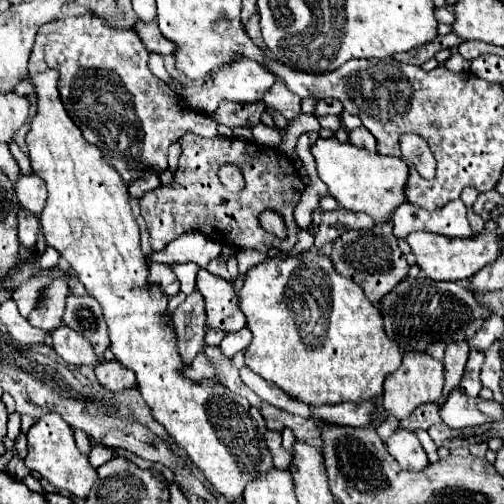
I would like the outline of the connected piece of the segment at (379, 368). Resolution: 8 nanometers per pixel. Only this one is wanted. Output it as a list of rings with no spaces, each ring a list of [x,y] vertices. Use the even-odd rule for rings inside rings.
[[[305,251],[301,255],[287,255],[285,259],[265,259],[263,263],[251,267],[245,273],[243,279],[243,287],[237,293],[237,305],[241,309],[241,313],[247,319],[247,327],[253,333],[253,341],[245,351],[245,363],[251,371],[255,371],[257,375],[261,375],[267,381],[273,381],[277,387],[281,387],[283,391],[291,393],[293,397],[297,397],[299,401],[305,401],[309,405],[335,405],[335,403],[345,403],[345,401],[367,401],[367,399],[377,399],[383,395],[383,381],[387,379],[389,373],[393,373],[399,365],[401,365],[401,357],[403,351],[399,349],[399,345],[395,345],[395,341],[391,341],[391,337],[387,337],[385,329],[383,329],[383,315],[379,313],[379,309],[367,301],[363,289],[359,289],[359,285],[355,285],[355,281],[349,281],[345,277],[339,277],[339,273],[335,273],[335,267],[331,265],[331,259],[325,255],[319,255],[317,251]]]

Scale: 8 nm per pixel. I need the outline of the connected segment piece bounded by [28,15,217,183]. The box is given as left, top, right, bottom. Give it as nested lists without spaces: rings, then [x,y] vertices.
[[[83,15],[83,17],[61,17],[43,25],[35,35],[35,45],[28,61],[29,73],[37,73],[47,67],[59,69],[61,73],[59,93],[61,93],[63,105],[67,107],[69,117],[81,129],[83,137],[101,149],[107,163],[127,183],[147,173],[147,169],[161,175],[169,167],[167,149],[181,135],[185,133],[197,133],[201,137],[217,135],[215,119],[187,109],[187,103],[183,101],[183,97],[173,93],[165,81],[161,81],[149,71],[147,59],[149,59],[149,51],[145,49],[141,37],[135,31],[109,29],[99,17]]]

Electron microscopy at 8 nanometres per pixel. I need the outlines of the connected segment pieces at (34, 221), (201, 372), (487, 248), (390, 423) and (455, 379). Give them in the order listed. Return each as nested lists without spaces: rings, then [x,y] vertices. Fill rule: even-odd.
[[[23,209],[19,211],[19,241],[25,247],[35,245],[37,235],[39,235],[39,217],[35,217],[33,213],[23,213]]]
[[[201,351],[201,353],[193,359],[193,363],[187,367],[185,375],[187,375],[189,379],[193,379],[193,381],[205,379],[205,377],[215,379],[215,365],[213,365],[213,363],[203,355],[203,351]]]
[[[493,221],[487,223],[487,229],[479,233],[475,239],[453,239],[437,233],[415,231],[407,237],[411,253],[417,259],[417,265],[425,271],[425,275],[433,281],[461,281],[473,277],[481,267],[495,261],[501,255],[501,235],[497,233],[497,225]]]
[[[388,416],[383,424],[377,429],[377,433],[383,442],[399,428],[399,421],[392,416]]]
[[[455,341],[451,345],[447,345],[445,351],[445,387],[443,387],[442,398],[445,400],[447,395],[459,387],[459,381],[463,377],[465,371],[465,363],[469,357],[469,345],[467,341]]]

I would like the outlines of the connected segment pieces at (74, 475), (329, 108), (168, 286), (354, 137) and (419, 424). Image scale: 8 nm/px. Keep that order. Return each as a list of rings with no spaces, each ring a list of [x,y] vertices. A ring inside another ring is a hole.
[[[47,413],[29,429],[27,451],[29,453],[25,457],[25,465],[31,471],[39,473],[45,481],[49,481],[57,491],[65,489],[71,491],[75,497],[87,497],[91,485],[95,483],[97,469],[89,463],[89,457],[77,449],[73,429],[63,421],[63,417],[59,417],[59,413]]]
[[[321,99],[321,101],[317,101],[315,111],[313,111],[315,117],[323,117],[323,115],[339,115],[339,113],[343,113],[343,105],[341,105],[339,101],[335,101],[335,99]]]
[[[153,263],[149,267],[149,281],[157,283],[169,297],[173,297],[179,291],[179,279],[167,263]]]
[[[357,127],[357,129],[349,131],[349,141],[357,147],[367,149],[367,151],[377,151],[375,149],[375,137],[371,135],[371,131],[367,127]]]
[[[425,403],[421,407],[417,407],[411,417],[407,417],[405,421],[401,421],[403,429],[429,429],[433,423],[441,423],[439,417],[439,407],[435,403]]]

